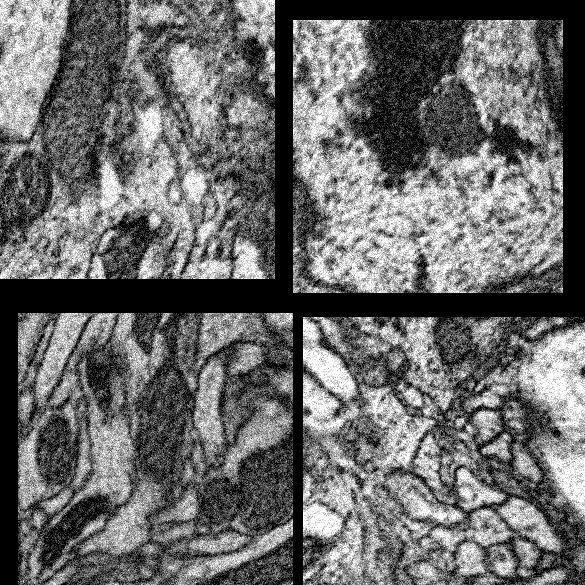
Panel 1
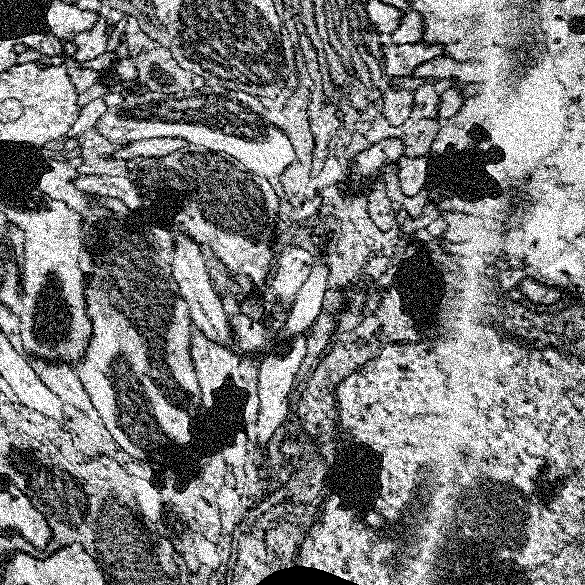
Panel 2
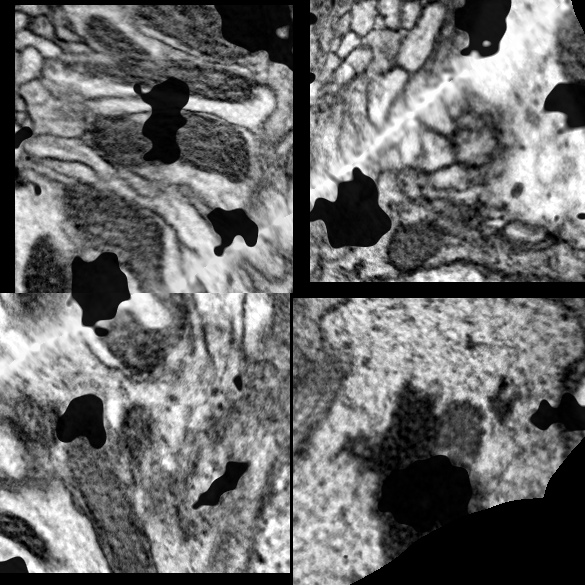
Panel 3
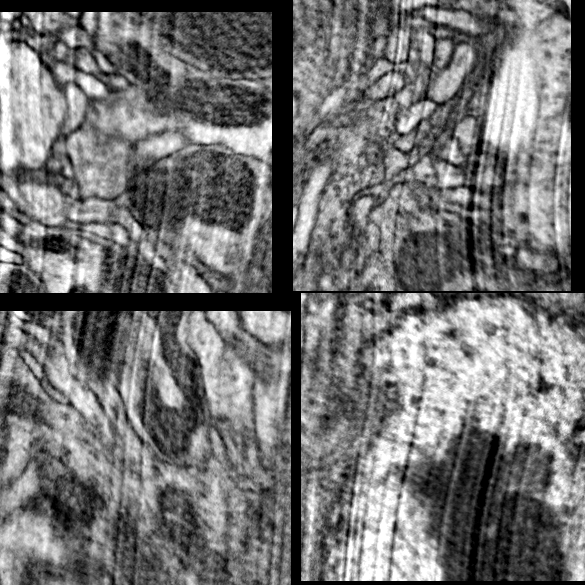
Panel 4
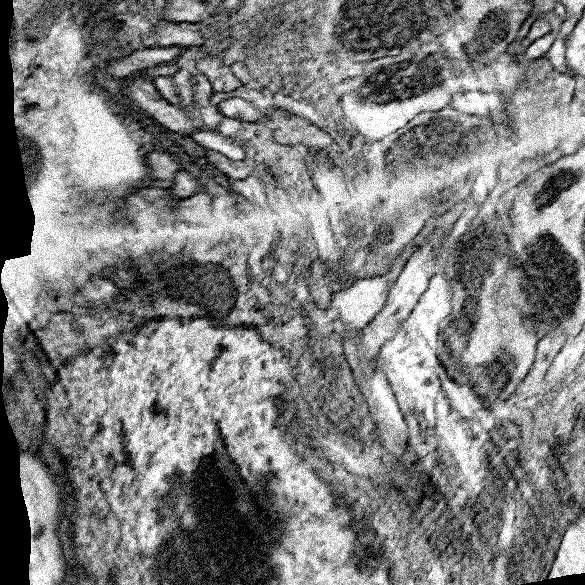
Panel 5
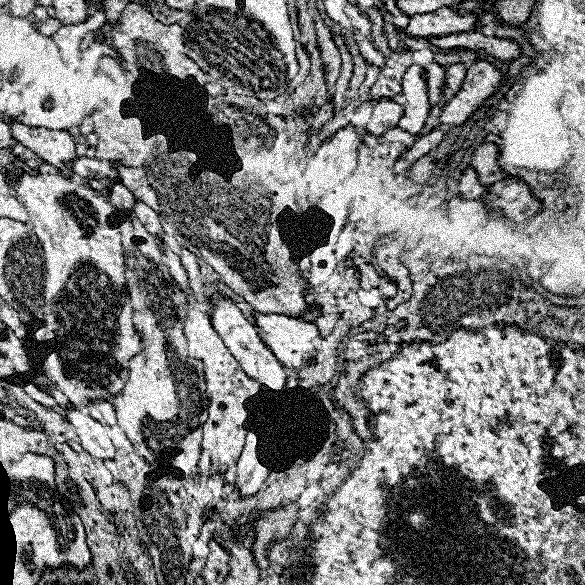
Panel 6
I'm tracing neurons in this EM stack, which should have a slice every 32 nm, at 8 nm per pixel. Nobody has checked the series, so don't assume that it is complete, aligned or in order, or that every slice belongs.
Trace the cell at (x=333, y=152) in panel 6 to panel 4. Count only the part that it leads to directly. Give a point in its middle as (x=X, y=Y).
(x=319, y=135)

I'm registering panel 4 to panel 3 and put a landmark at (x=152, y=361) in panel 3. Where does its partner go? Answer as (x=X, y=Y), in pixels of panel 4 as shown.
(x=176, y=442)

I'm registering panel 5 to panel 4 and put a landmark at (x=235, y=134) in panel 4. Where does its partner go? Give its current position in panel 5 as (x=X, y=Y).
(x=403, y=108)

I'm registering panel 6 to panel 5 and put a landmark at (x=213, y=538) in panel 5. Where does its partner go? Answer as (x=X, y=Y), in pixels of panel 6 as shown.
(x=451, y=547)

